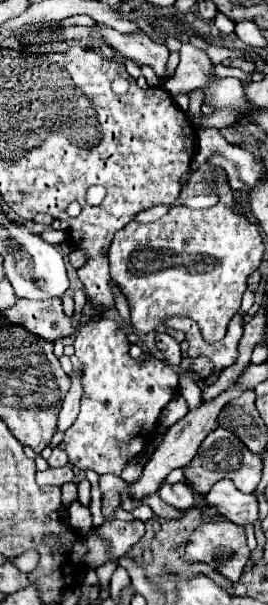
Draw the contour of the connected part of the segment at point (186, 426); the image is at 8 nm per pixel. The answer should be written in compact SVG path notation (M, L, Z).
M229 388L229 390L221 392L215 400L203 402L197 410L189 412L185 418L181 418L179 422L175 422L173 426L169 426L169 430L163 434L163 440L161 440L159 446L155 448L155 452L149 456L149 460L147 460L147 464L145 464L145 468L143 468L143 474L141 474L141 478L139 478L137 482L127 484L127 482L125 482L123 478L119 478L119 476L105 474L105 476L101 476L101 492L103 492L103 494L107 494L107 492L123 494L123 492L127 490L127 494L129 494L133 500L143 500L145 496L155 494L155 492L157 492L157 486L161 486L161 482L167 478L167 474L169 474L173 468L187 466L187 464L193 460L193 456L195 456L199 444L205 440L205 436L207 436L211 430L217 428L217 422L215 422L215 420L217 420L217 414L221 412L221 408L223 408L227 402L231 402L233 398L237 398L239 392L243 392L243 390L241 390L241 388Z

